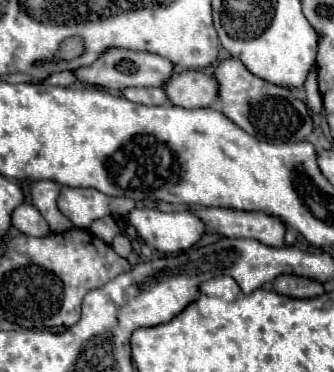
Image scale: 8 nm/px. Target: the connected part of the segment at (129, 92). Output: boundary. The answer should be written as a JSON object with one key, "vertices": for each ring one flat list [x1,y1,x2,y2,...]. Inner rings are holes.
{"vertices":[[123,88,121,96,137,102,137,104,145,104,145,106,157,106,157,104,167,104,167,96,161,88]]}

